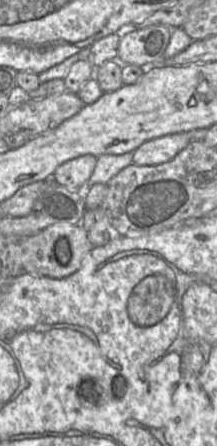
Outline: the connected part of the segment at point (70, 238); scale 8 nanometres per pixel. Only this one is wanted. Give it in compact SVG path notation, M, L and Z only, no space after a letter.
M56 223L22 239L22 268L24 272L36 276L65 278L82 266L92 248L81 223Z

